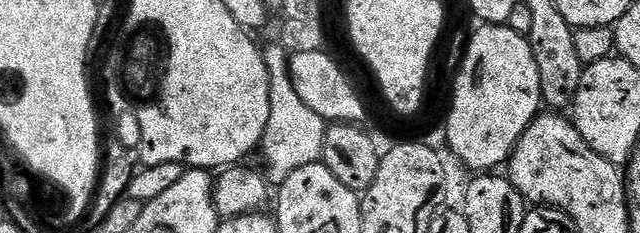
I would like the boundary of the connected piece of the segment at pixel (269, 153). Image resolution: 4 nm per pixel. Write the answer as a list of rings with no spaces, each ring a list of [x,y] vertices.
[[[273,41],[262,46],[264,63],[269,73],[269,94],[271,95],[270,118],[267,119],[267,129],[260,148],[267,163],[265,178],[270,186],[280,187],[300,167],[316,164],[325,147],[327,123],[316,115],[311,107],[307,107],[295,91],[289,73],[289,52],[279,41]]]

